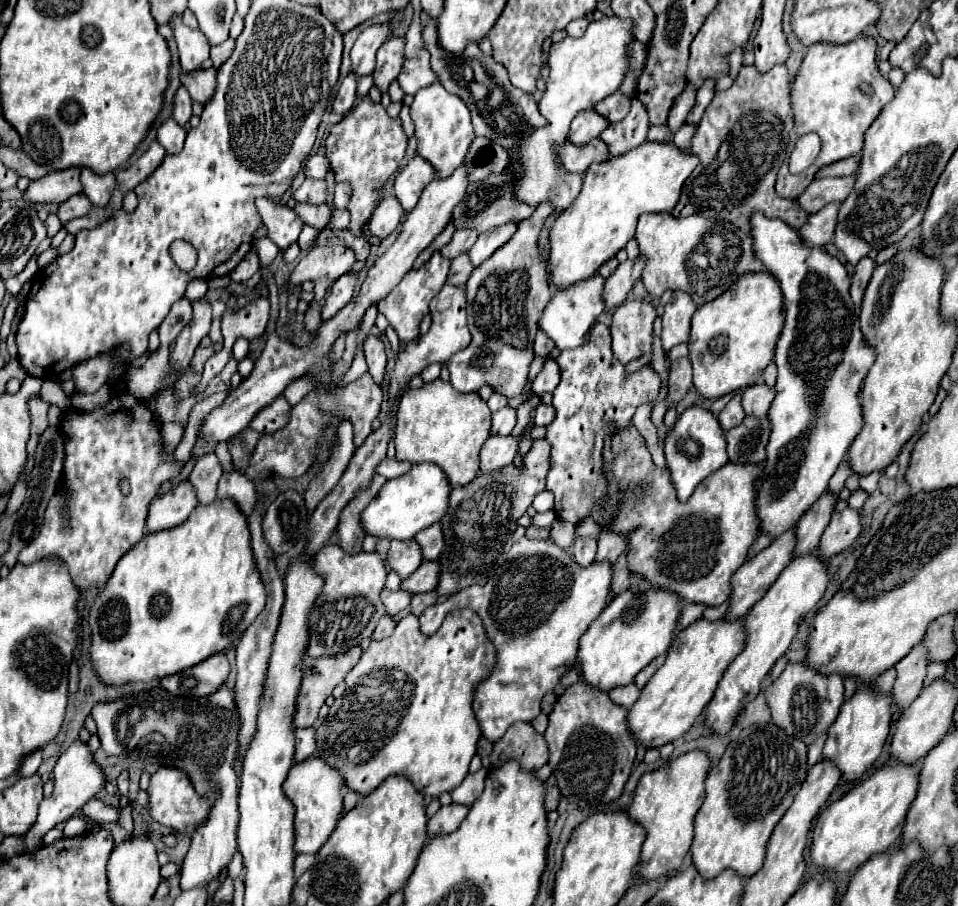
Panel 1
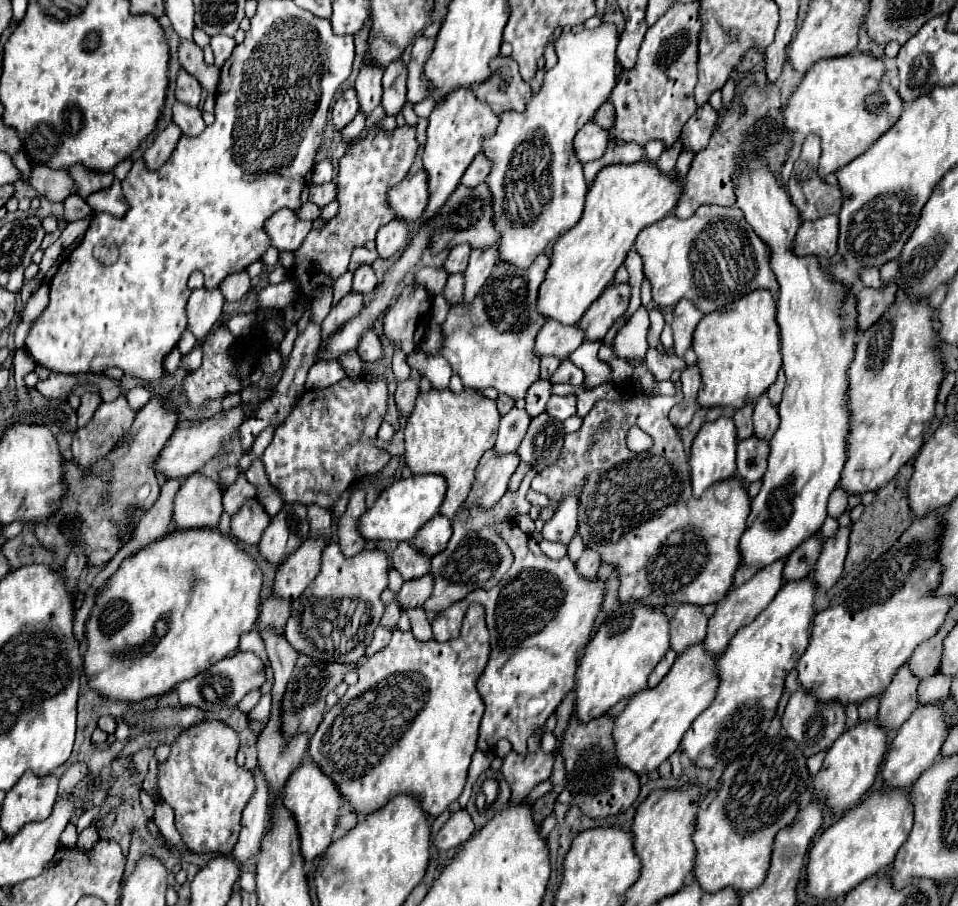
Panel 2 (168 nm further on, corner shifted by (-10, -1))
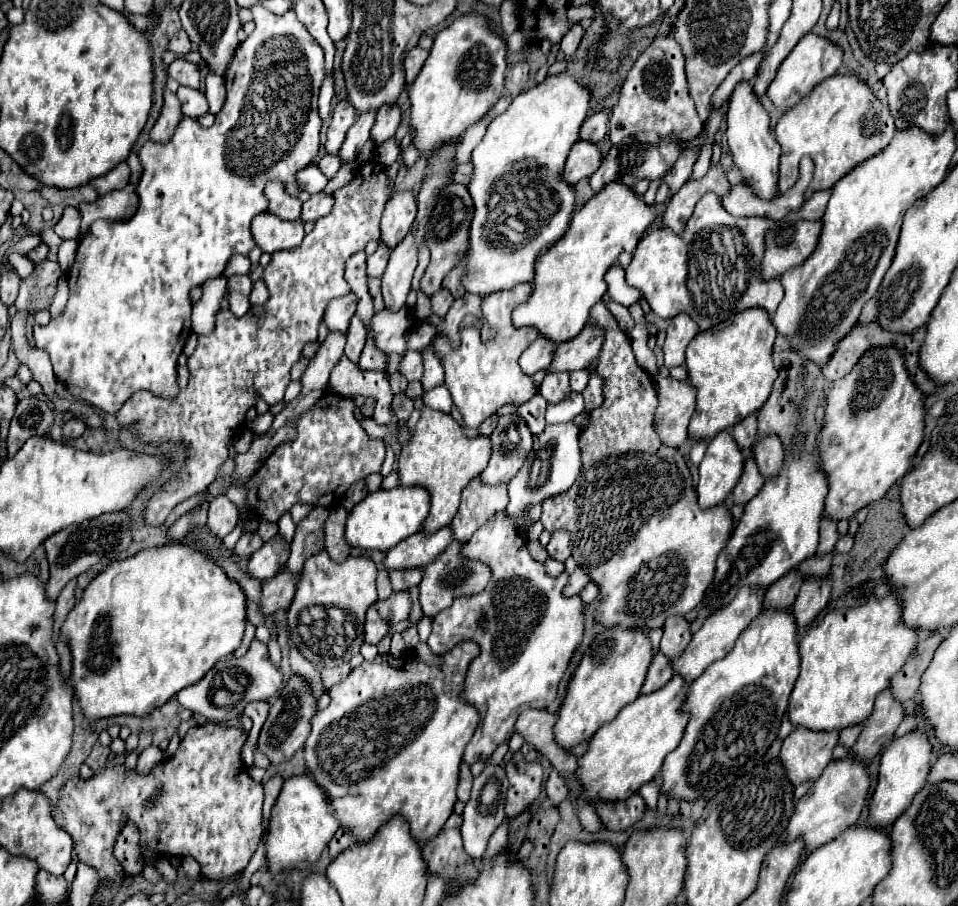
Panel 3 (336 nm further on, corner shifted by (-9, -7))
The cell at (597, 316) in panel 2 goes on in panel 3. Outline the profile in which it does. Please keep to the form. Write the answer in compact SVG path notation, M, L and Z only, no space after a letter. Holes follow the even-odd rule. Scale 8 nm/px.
M587 323L577 337L557 345L553 365L549 369L551 371L583 369L585 365L589 365L591 361L595 361L599 357L603 341L605 341L605 335L603 335L601 327Z

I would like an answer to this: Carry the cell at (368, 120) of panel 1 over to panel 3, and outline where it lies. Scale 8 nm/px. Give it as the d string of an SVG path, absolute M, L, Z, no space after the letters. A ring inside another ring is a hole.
M373 161L363 163L357 177L333 193L335 205L331 213L315 223L315 229L305 235L301 247L273 253L263 275L271 293L267 305L251 307L241 319L229 311L217 313L213 335L199 337L197 351L189 357L191 379L185 395L165 399L141 391L119 409L117 421L125 427L137 427L141 441L179 439L189 451L185 469L171 481L173 487L163 487L149 499L143 517L149 525L161 525L175 505L203 491L215 479L217 469L229 457L227 441L243 427L245 415L257 397L267 405L281 403L285 387L291 381L289 369L299 359L303 345L317 341L317 327L329 301L351 293L343 277L345 261L353 253L363 251L369 241L381 239L379 219L391 191L393 181L385 167Z

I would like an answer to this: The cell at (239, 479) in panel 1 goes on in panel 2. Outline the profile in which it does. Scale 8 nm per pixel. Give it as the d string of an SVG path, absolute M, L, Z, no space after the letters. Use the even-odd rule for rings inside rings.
M248 499L232 517L232 535L248 545L256 545L270 523L270 515L256 499Z

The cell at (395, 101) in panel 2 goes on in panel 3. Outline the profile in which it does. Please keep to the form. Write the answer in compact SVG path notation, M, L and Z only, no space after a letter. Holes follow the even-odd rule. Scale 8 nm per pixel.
M383 105L377 111L377 121L371 129L371 139L375 141L375 145L381 145L383 141L391 139L397 131L401 123L401 109L399 105Z

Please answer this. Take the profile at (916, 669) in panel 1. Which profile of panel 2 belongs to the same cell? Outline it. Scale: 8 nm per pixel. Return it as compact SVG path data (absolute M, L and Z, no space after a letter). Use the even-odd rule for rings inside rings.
M904 665L896 671L890 687L880 695L880 709L878 709L878 725L888 729L898 729L910 713L918 707L918 679L910 673Z

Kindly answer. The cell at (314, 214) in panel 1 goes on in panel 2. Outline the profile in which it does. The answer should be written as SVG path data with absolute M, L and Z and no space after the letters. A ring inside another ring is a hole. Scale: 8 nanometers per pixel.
M308 201L308 203L302 203L298 209L294 209L294 213L296 213L298 219L310 219L310 221L314 221L318 217L318 213L320 213L320 207Z

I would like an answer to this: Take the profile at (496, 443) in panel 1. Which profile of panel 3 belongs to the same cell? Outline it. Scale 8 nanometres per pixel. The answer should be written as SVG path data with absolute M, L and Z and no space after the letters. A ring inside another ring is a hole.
M477 475L461 493L461 505L451 521L451 529L457 541L469 541L479 525L483 525L493 513L503 511L507 505L507 485L481 485Z

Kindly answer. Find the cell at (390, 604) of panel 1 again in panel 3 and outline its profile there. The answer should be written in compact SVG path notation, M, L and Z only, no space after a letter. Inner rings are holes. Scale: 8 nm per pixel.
M371 605L367 609L367 623L365 623L365 643L369 645L377 645L387 633L389 633L389 623L385 619L379 617L377 607Z

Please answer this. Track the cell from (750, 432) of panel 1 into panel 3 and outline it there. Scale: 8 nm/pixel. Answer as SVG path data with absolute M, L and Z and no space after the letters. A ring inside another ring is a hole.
M753 457L745 459L745 467L743 467L743 475L737 481L735 489L733 489L733 501L735 503L747 503L749 499L753 499L757 495L757 491L763 487L765 479L761 477L757 463Z

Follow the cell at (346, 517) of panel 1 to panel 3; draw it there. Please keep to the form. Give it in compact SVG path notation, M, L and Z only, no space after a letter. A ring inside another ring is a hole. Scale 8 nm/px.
M343 507L331 509L329 519L325 521L325 551L333 561L345 561L351 553L349 543L345 541L345 523L349 513Z

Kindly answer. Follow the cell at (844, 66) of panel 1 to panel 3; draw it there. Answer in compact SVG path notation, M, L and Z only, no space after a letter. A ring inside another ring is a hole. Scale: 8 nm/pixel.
M835 73L817 85L805 101L783 113L773 130L781 147L779 191L787 191L797 181L799 159L807 153L815 161L815 175L807 189L807 197L811 197L819 189L831 189L857 163L883 151L895 135L895 123L889 107L873 95L863 79L855 73ZM807 127L817 127L817 131Z

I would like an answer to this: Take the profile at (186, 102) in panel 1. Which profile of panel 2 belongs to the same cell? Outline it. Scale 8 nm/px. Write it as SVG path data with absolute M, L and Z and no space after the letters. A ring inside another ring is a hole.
M180 69L176 79L176 99L182 99L182 103L190 103L192 107L200 103L202 87L196 77L192 77L188 71Z

